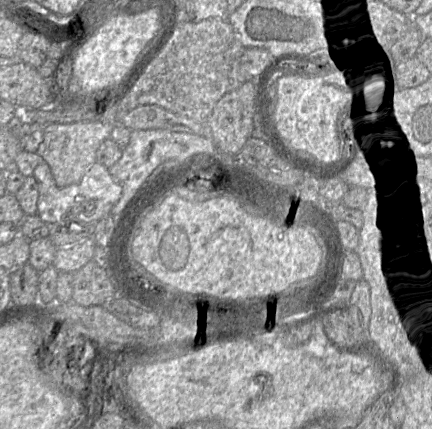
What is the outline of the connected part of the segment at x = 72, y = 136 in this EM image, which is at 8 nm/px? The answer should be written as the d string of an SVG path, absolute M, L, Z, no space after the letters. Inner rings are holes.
M82 121L54 123L46 126L38 136L23 136L22 149L37 152L48 163L58 187L78 183L90 166L96 162L101 143L110 137L115 121Z

